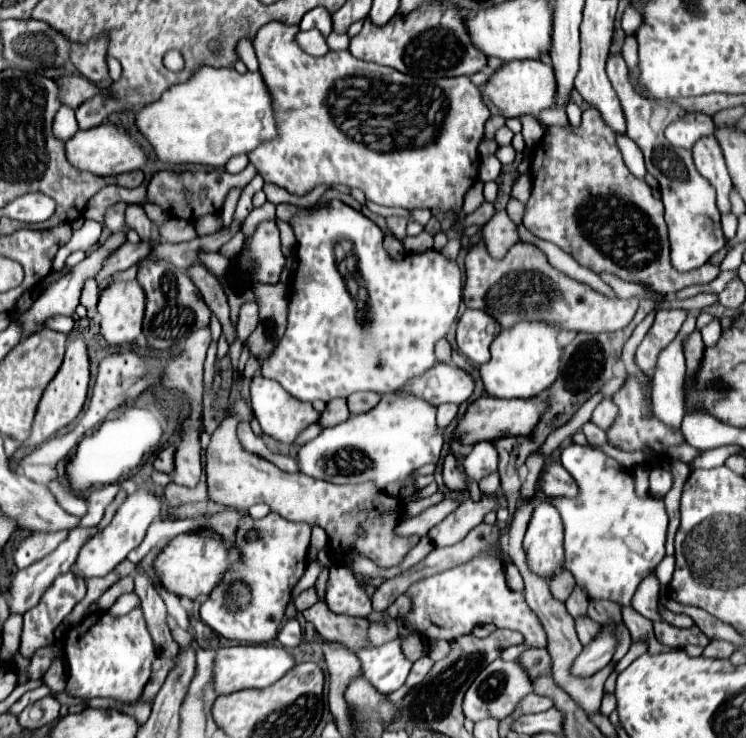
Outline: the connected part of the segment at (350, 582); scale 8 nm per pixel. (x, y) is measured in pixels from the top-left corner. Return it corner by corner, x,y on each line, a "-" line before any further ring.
344,567
330,569
330,581
326,589
326,603
334,613
366,617
366,607
370,607
366,591
358,585
352,573

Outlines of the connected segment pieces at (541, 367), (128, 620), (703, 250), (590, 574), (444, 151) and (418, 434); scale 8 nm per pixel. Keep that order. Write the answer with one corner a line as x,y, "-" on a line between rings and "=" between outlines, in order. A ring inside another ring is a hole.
520,321
512,329
504,329
490,345
492,359
480,367
484,389
500,399
530,399
546,391
560,371
560,345
556,341
560,329
542,321
=
138,607
122,617
110,617
106,611
90,613
68,631
64,655
68,663
68,695
82,699
110,697
126,705
140,697
150,677
150,665
156,657
142,611
=
612,55
606,63
606,71
610,77
610,83
620,99
620,105
624,109
624,119
628,123
628,137
638,143
638,147
644,153
646,169
650,175
658,179
662,203
666,207
666,225
670,235
670,257
678,271
692,271
702,267
716,251
720,251
726,245
726,237
720,227
720,213
716,207
716,193
704,177
700,177
698,169
694,167
692,153
688,149
678,149
670,145
664,137
664,129
686,111
672,103
672,101
652,101
646,97
640,97
630,79
628,79
628,67
622,59
622,55
=
570,445
562,449
562,465
578,485
576,497
552,499
564,521
564,569
568,569
576,585
586,593
602,593
602,599
632,601
640,581
656,569
664,557
664,541
668,529
668,515
664,501
652,497
638,497
634,491
634,477
630,469
622,467
616,459
592,445
=
272,21
268,25
264,25
256,39
254,39
254,49
260,61
260,73
264,77
266,89
272,97
274,103
274,113
276,113
276,129
280,129
280,133
272,139
272,141
264,141
264,145
258,145
256,149
252,149
252,153
248,153
250,163
256,167
256,171
262,175
262,179
266,183
274,183
278,187
284,187
288,193
294,195
304,195
308,191
312,191
318,183
340,183
340,185
348,185
348,187
358,187
364,191
366,199
378,205
386,205
386,207
404,207
404,209
438,209
442,213
450,211
456,213
456,219
462,213
462,199
466,195
466,191
472,187
474,179
478,177
478,165
480,165
480,155
478,155
478,145
482,141
484,135
484,123
490,117
488,107
484,105
482,97
480,97
480,89
476,85
470,83
468,77
452,77
452,79
416,79
416,77
406,77
404,73
392,69
392,67
380,67
376,63
368,63
368,61
360,61
356,57
352,57
352,53
348,51
328,51
322,57
312,57
308,53
304,53
298,45
296,45
296,33
298,33
298,25
284,25
280,21
-
362,129
380,129
382,135
388,133
388,151
376,151
370,145
366,145
362,141
=
382,395
382,401
368,413
354,415
340,425
324,429
316,439
300,447
298,469
304,475
330,483
372,481
380,489
388,483
402,483
404,473
426,463
436,463
442,449
442,429
436,427
436,407
416,397

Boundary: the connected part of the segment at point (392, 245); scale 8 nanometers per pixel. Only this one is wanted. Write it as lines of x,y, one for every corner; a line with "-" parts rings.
392,235
384,237
384,249
388,251
388,255
390,255
392,259
400,259
400,257
404,257
404,255
406,255
406,251
404,251
402,243
400,243
396,237
392,237

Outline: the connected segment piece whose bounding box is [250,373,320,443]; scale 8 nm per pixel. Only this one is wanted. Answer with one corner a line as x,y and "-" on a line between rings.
256,373
252,377
252,383
250,383
250,401
252,401
252,411
254,415
258,417
260,425
262,425
262,431
282,443
292,443
296,439
296,435
308,427
310,423
318,421
320,419
320,413
310,405
310,403
304,403
304,401
296,401
280,383
272,381
272,379
264,379
260,373

